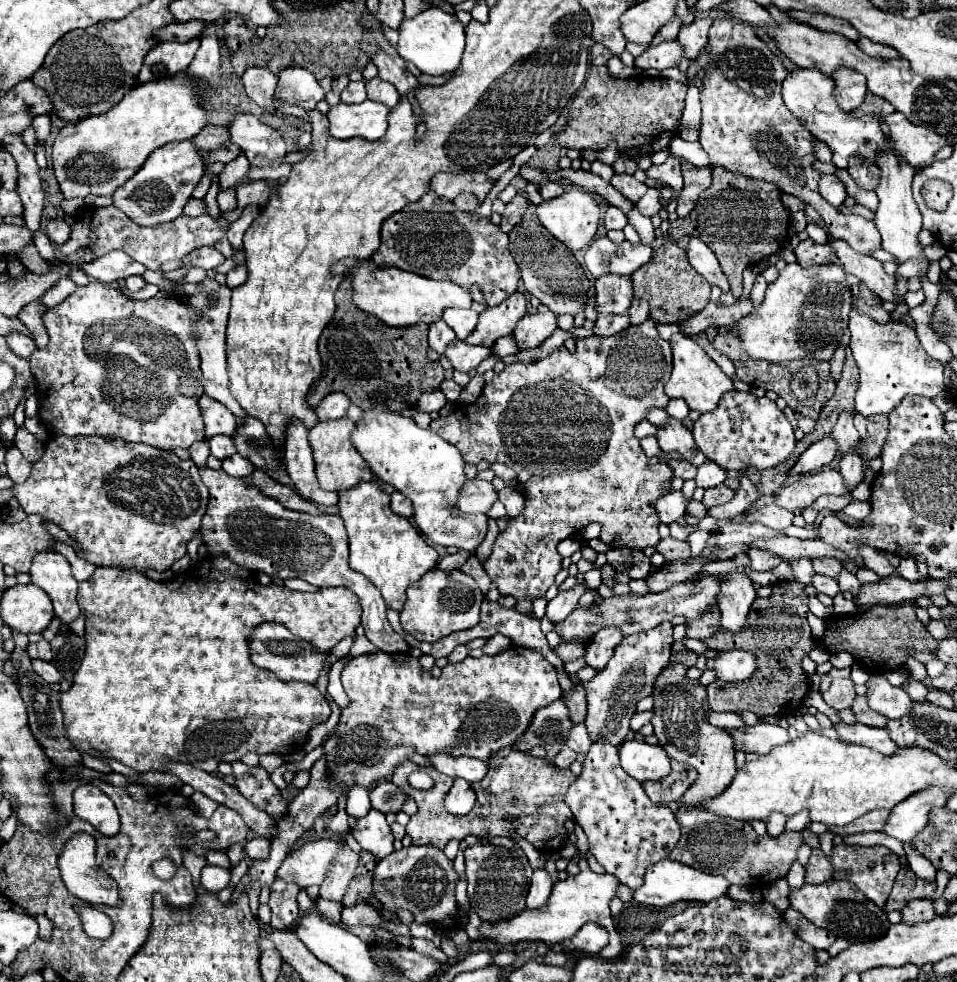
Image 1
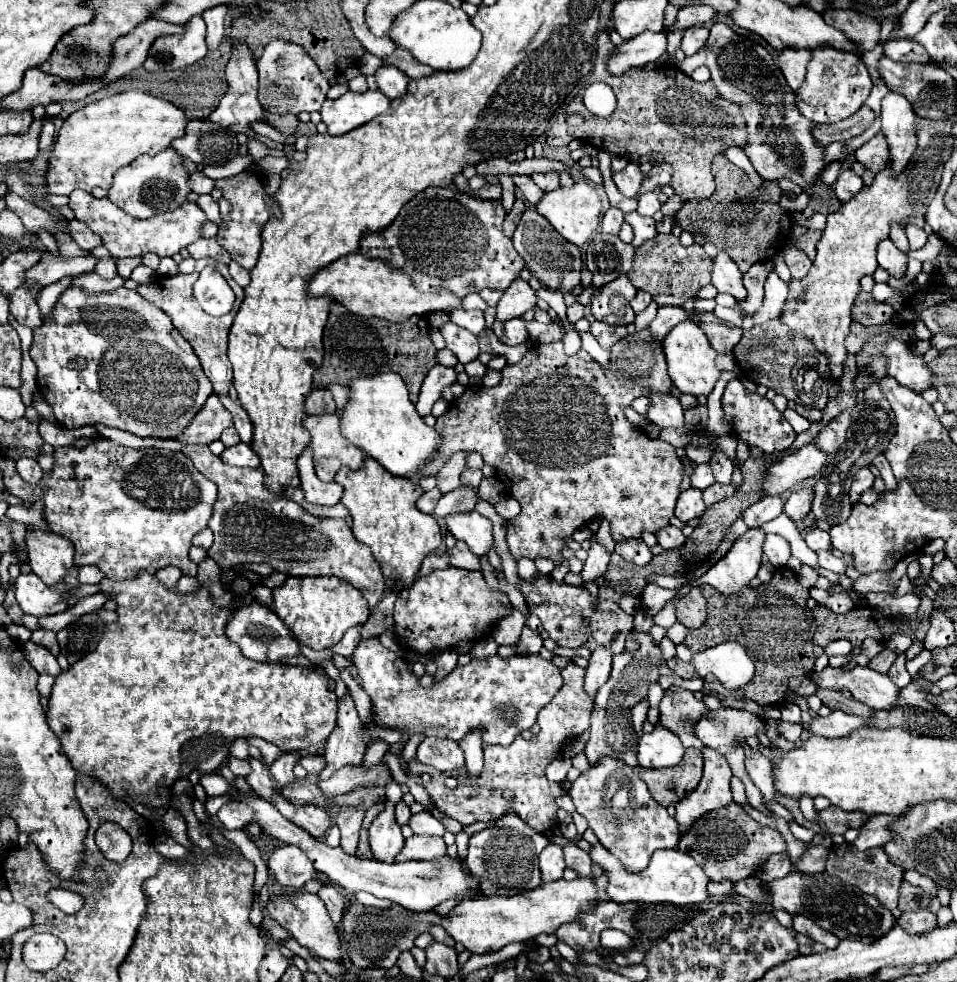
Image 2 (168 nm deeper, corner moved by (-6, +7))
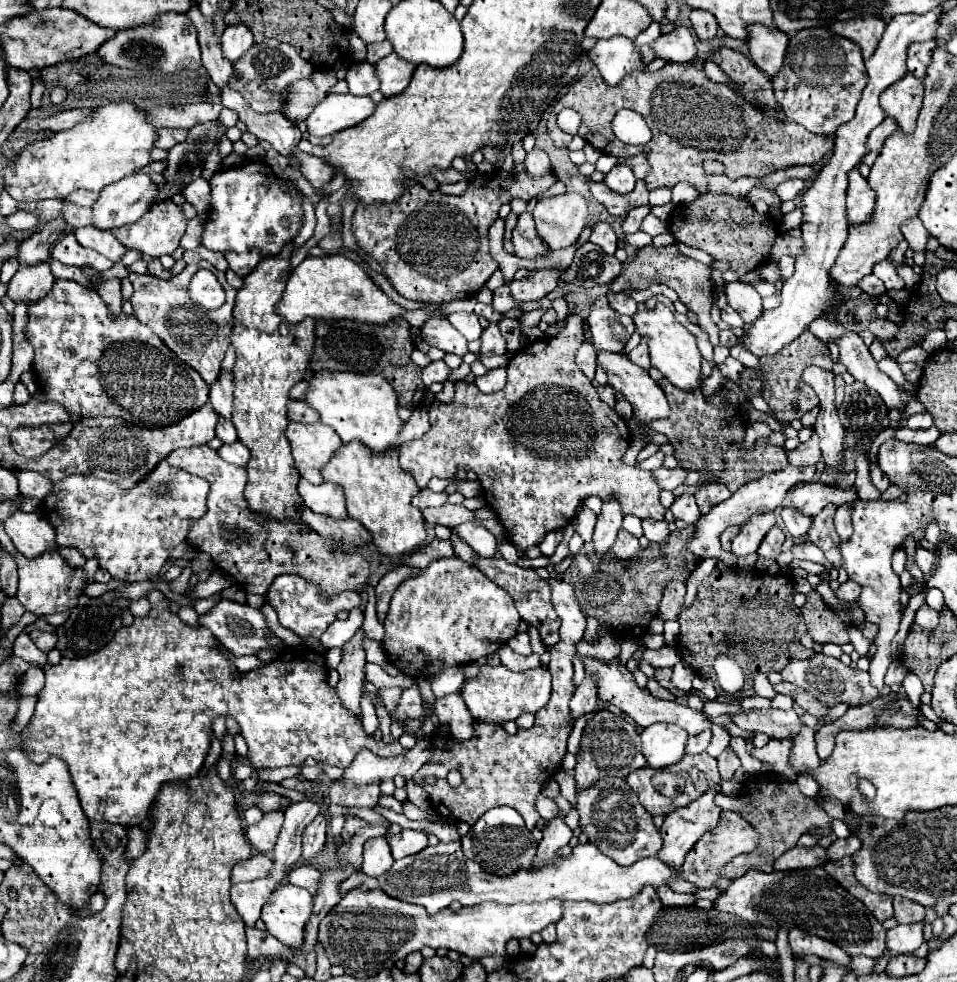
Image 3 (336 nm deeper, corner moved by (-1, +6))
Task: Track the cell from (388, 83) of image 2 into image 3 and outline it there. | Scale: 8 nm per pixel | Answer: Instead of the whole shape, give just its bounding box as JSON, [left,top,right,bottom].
[376,54,416,98]

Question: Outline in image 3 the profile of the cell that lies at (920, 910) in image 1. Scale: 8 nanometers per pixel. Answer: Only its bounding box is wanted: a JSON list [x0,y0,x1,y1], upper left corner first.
[886,924,924,954]

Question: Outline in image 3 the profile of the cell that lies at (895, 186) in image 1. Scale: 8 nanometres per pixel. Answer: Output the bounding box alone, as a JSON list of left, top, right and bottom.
[880,74,924,134]

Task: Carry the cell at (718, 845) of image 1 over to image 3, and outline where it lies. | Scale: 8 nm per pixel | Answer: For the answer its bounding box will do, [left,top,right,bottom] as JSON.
[682,810,760,888]

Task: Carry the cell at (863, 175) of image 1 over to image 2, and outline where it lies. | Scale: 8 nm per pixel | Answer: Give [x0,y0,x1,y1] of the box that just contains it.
[855,133,889,173]

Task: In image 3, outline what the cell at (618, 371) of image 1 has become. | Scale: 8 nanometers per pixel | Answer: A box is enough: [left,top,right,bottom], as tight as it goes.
[400,315,664,550]

